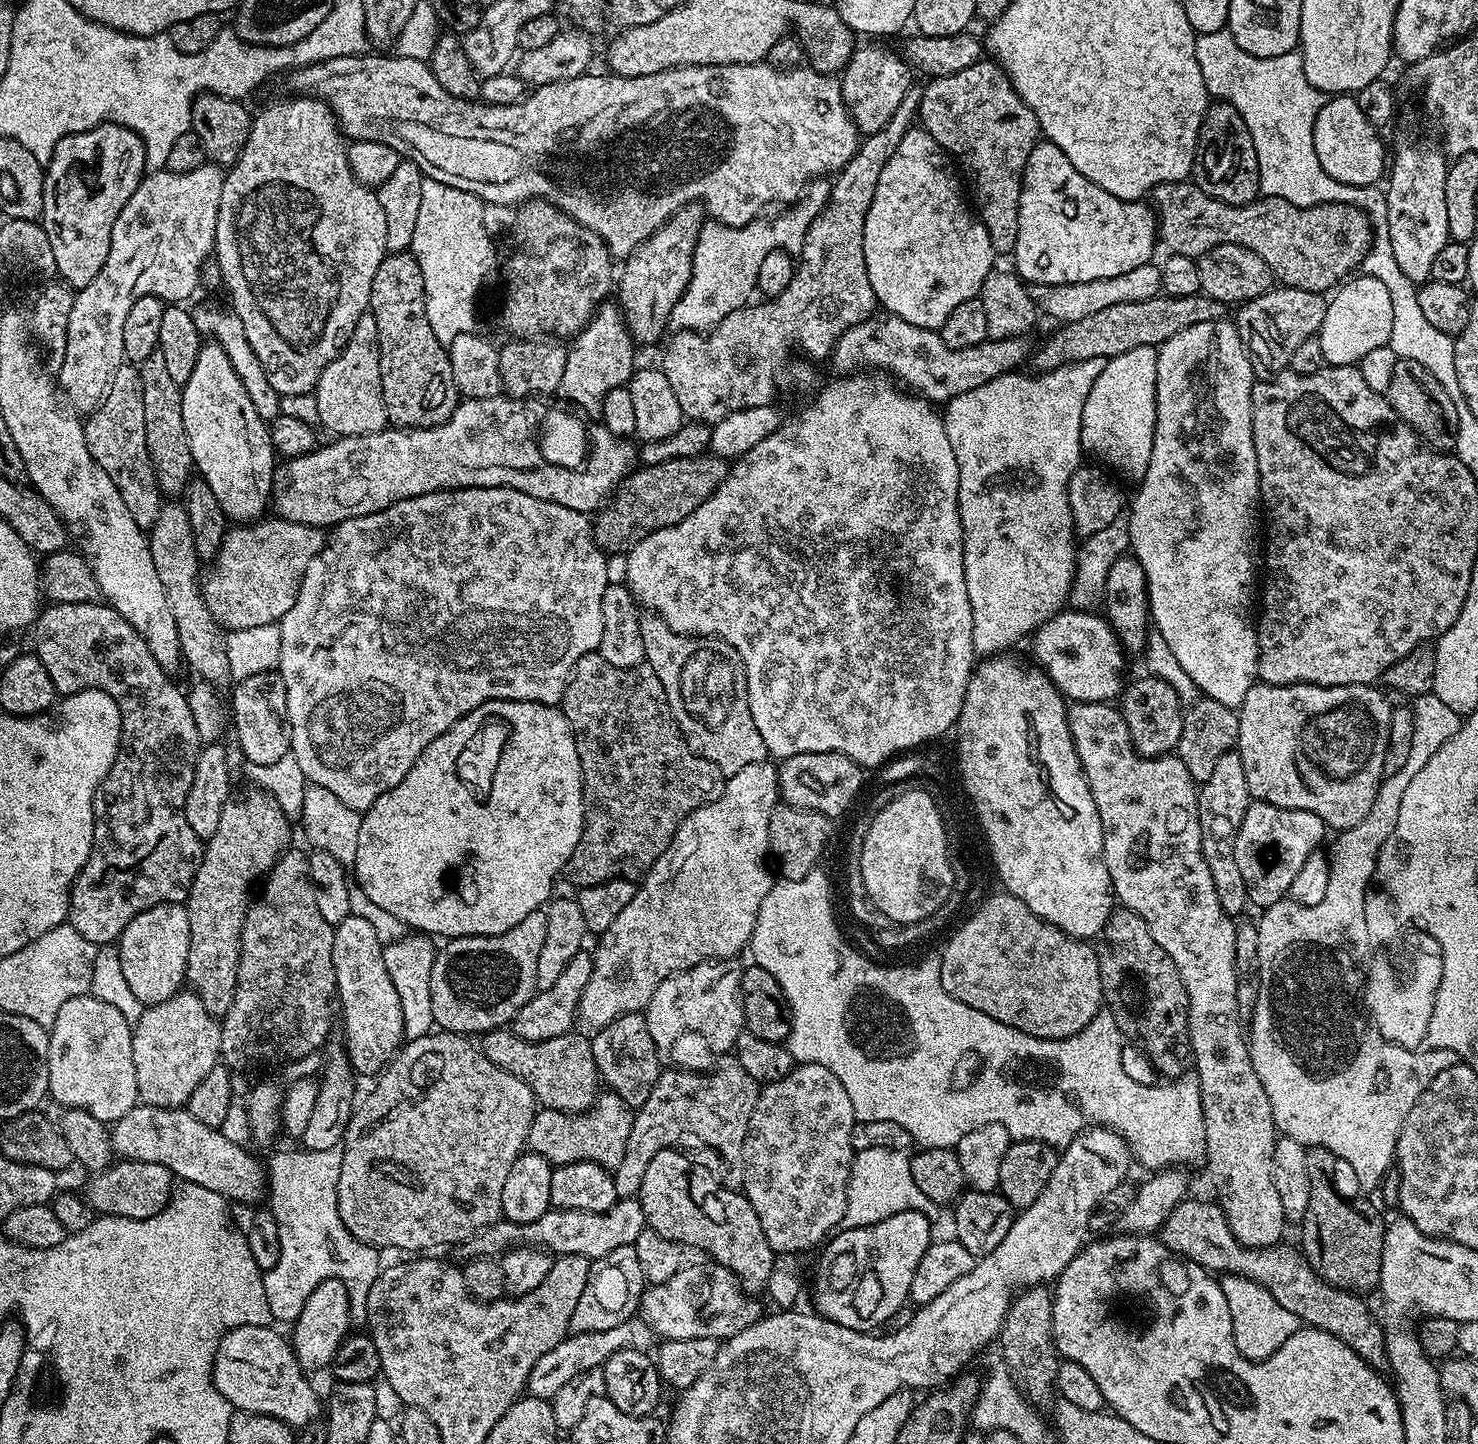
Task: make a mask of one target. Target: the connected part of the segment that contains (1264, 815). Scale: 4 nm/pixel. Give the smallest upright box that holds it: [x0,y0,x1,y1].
[1234,800,1326,910]

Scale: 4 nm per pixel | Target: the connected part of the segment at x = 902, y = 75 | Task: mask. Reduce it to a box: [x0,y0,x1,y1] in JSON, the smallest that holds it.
[839,42,913,136]

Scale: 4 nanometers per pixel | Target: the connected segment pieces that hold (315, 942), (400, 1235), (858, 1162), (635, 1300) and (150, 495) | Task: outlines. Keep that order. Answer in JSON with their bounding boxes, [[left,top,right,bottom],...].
[[220,851,336,1072],[338,1030,538,1254],[840,1149,945,1228],[570,1244,645,1332],[83,362,162,530]]

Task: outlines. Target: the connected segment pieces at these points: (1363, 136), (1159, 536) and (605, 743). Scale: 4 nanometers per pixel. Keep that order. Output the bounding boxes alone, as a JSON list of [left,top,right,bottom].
[[1312,94,1386,188],[1129,319,1262,709],[559,651,725,889]]

